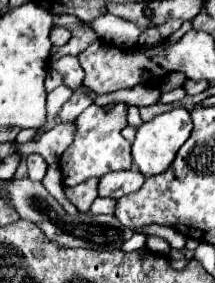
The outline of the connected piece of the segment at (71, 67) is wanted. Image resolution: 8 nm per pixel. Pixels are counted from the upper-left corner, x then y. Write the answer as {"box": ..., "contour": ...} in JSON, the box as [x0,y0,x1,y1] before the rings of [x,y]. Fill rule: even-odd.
{"box":[54,56,84,90],"contour":[[[62,56],[60,60],[56,60],[54,64],[54,70],[58,70],[64,78],[64,86],[68,86],[70,90],[76,90],[82,86],[82,80],[84,80],[84,70],[78,62],[76,56]]]}

